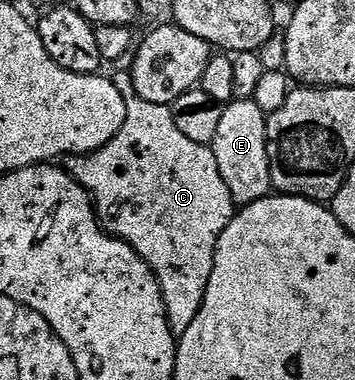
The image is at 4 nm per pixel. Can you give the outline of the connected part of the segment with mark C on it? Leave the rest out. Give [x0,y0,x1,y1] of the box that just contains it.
[67,96,238,336]

